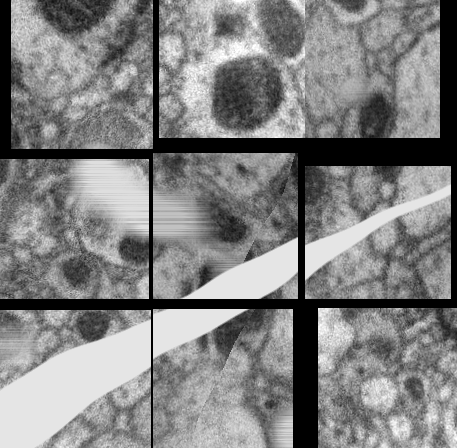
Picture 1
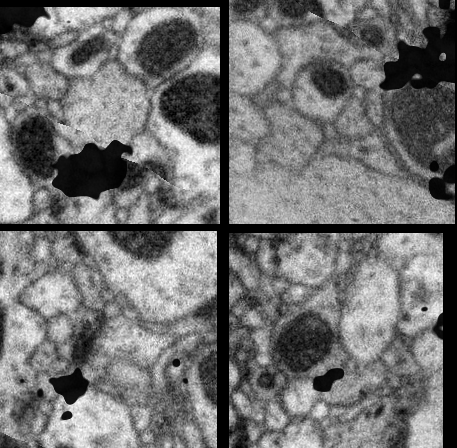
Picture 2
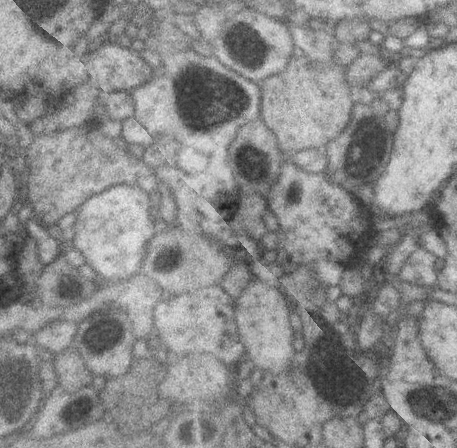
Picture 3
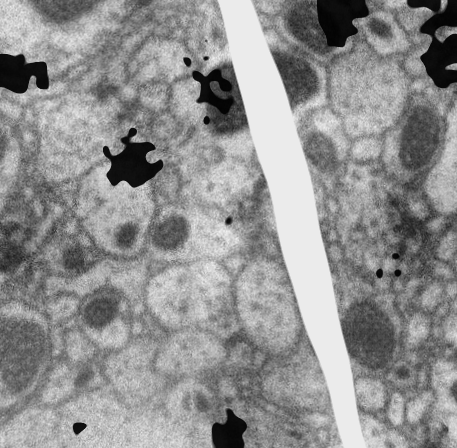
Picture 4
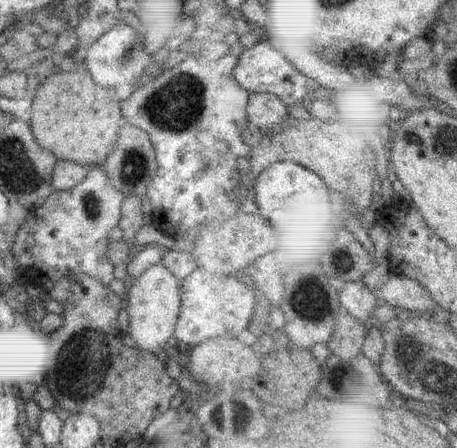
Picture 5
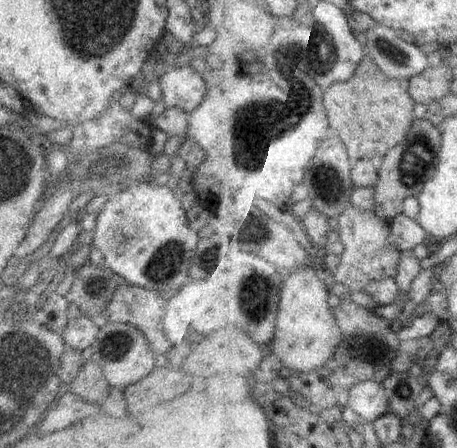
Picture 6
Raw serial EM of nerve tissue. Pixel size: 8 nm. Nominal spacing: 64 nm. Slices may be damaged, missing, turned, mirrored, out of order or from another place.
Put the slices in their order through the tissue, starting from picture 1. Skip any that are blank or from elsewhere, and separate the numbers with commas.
1, 6, 2, 4, 3, 5

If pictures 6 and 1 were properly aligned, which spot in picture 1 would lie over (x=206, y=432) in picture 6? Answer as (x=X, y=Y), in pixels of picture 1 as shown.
(x=200, y=441)

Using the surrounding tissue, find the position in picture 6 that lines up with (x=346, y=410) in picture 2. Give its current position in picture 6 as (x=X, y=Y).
(x=324, y=415)

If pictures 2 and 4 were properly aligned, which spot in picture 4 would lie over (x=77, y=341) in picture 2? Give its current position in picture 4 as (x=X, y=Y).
(x=133, y=111)

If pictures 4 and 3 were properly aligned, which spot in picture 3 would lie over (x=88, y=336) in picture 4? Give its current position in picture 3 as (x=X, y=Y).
(x=83, y=368)

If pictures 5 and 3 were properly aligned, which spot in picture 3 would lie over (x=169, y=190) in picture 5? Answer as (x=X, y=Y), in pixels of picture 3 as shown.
(x=216, y=181)

